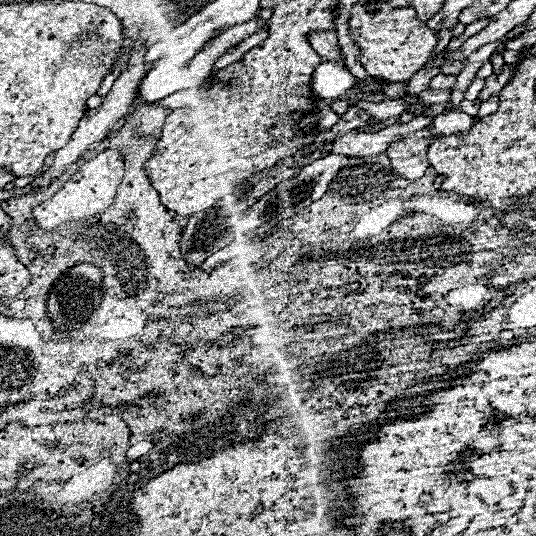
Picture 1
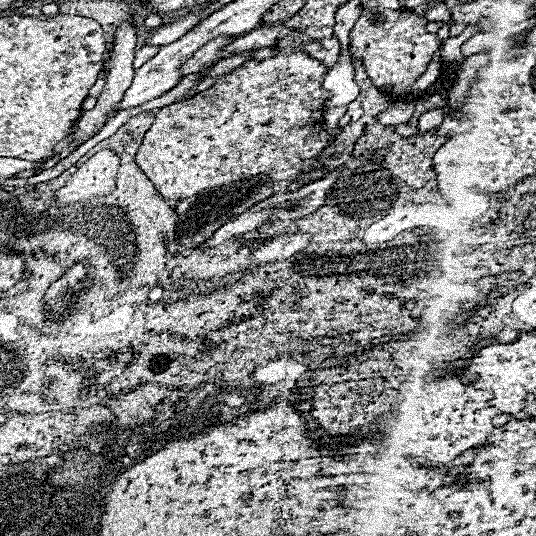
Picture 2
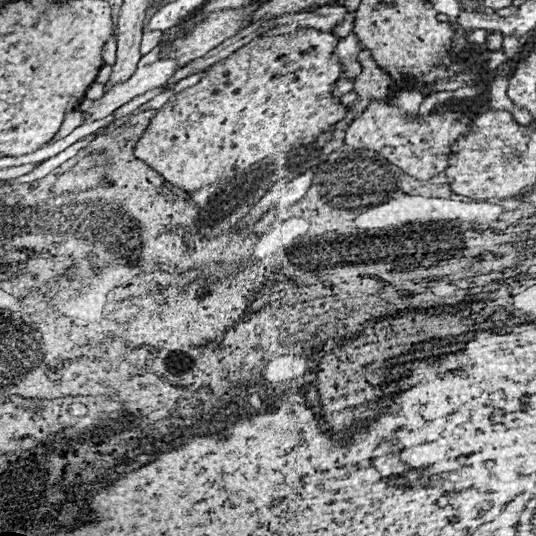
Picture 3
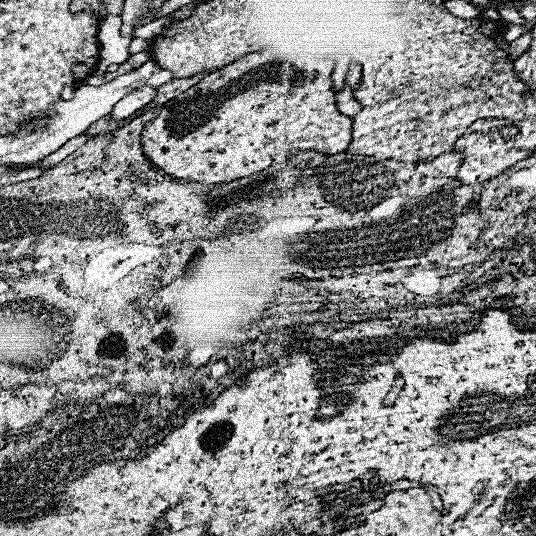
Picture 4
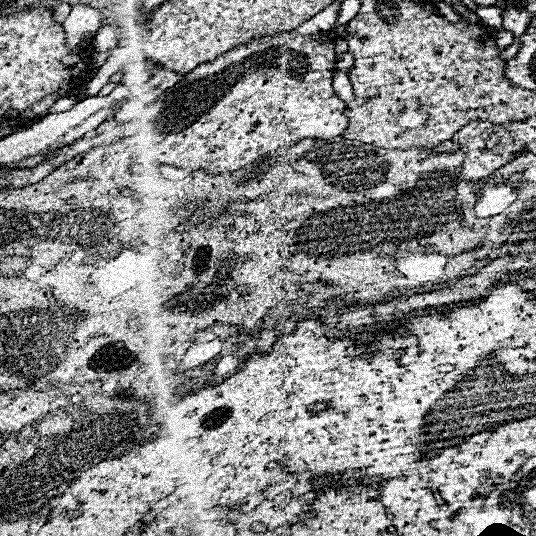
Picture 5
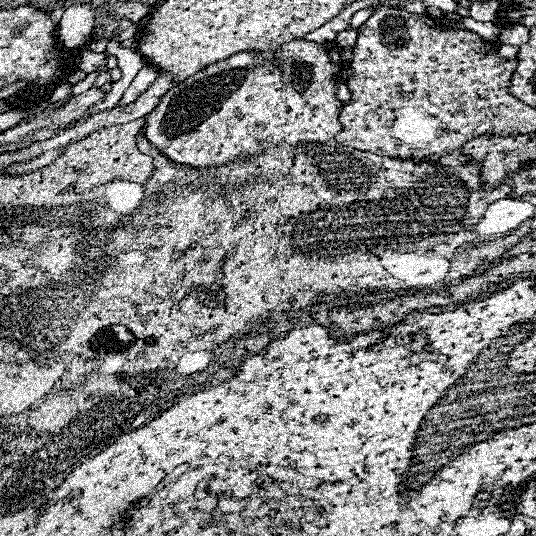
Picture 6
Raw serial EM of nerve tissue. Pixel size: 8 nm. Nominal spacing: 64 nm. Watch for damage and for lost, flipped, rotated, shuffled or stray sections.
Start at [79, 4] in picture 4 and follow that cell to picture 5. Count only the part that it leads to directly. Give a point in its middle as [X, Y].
[83, 22]

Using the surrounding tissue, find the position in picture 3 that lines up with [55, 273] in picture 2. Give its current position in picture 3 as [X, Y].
[51, 267]

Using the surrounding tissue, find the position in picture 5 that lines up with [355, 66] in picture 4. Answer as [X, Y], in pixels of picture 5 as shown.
[350, 59]

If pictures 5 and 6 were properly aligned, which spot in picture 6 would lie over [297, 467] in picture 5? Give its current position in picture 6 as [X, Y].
[305, 478]

